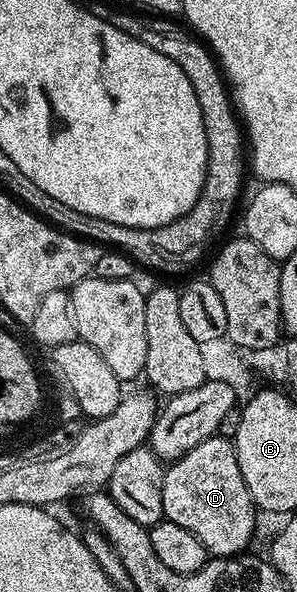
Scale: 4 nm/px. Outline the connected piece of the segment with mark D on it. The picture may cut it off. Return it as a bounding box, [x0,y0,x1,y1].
[163,436,258,558]

